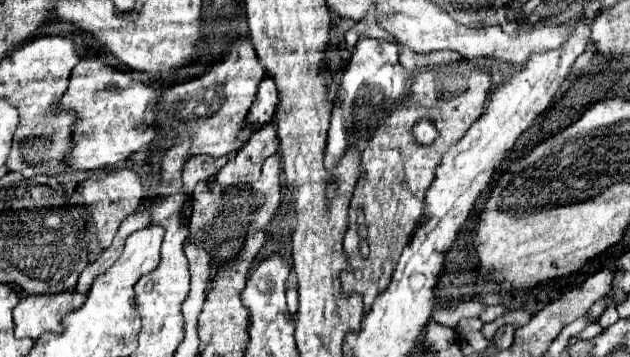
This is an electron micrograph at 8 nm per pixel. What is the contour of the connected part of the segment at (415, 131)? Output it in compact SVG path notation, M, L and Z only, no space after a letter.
M420 118L414 126L412 126L412 136L418 144L426 146L426 144L432 144L434 138L438 138L438 128L434 124L434 120L430 118Z

